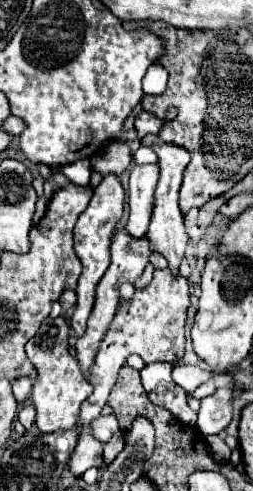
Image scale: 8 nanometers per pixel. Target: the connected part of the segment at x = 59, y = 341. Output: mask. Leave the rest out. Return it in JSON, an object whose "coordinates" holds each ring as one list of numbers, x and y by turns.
{"coordinates":[[62,315,56,319,44,319,38,333,26,343,26,355,38,369,38,379,32,387,32,403,36,407,36,427,42,433,76,427,80,403,92,393,92,385,68,351,68,331,68,321]]}

